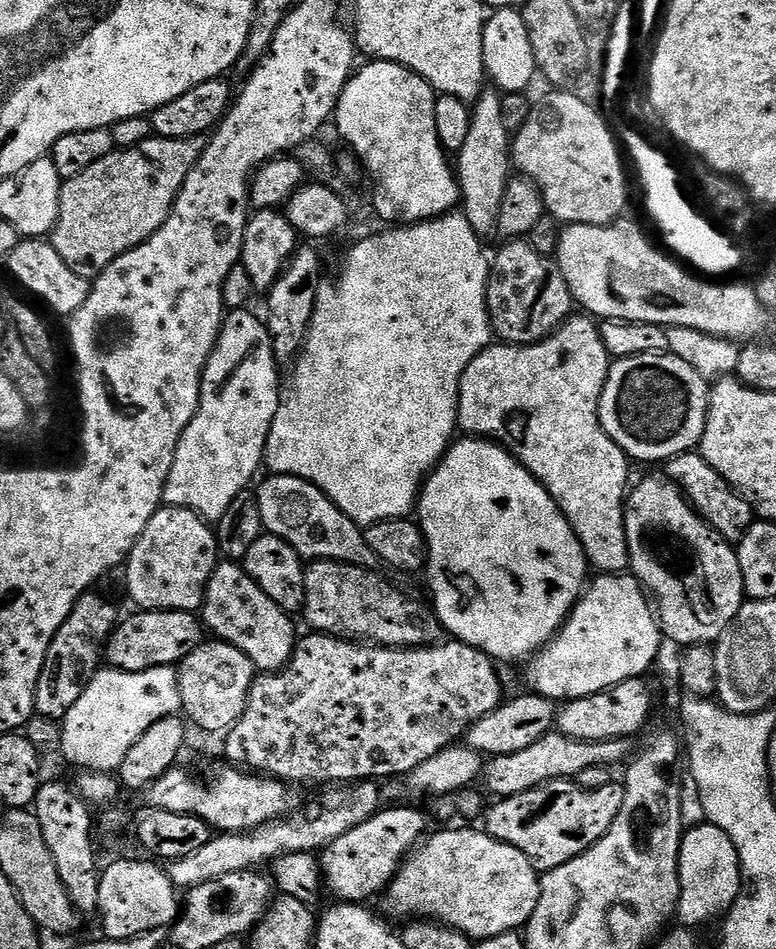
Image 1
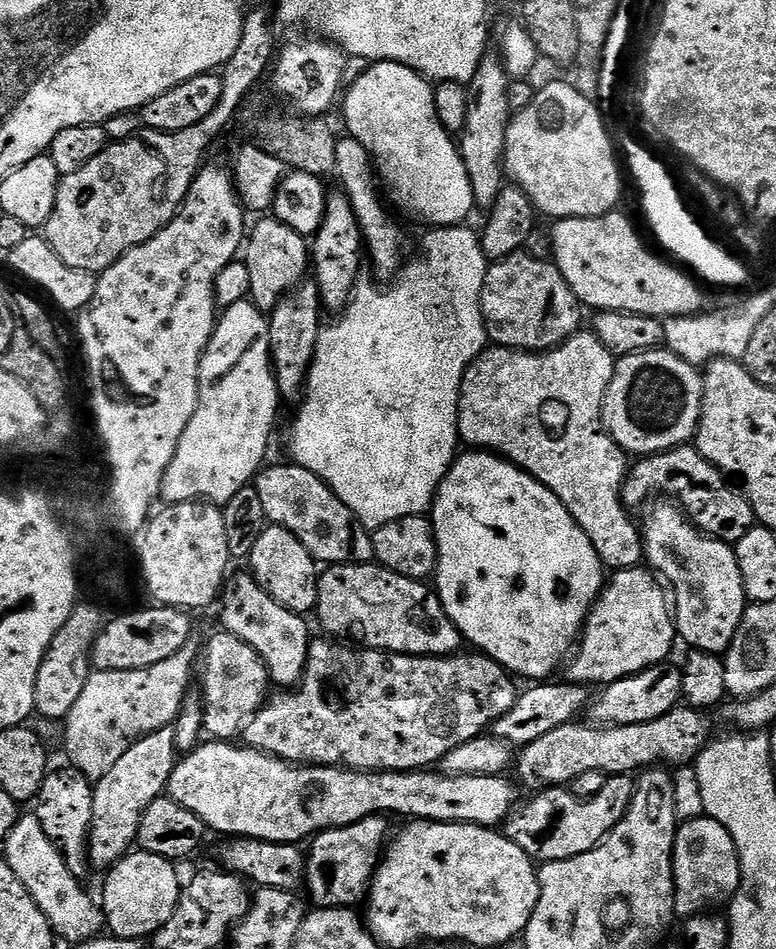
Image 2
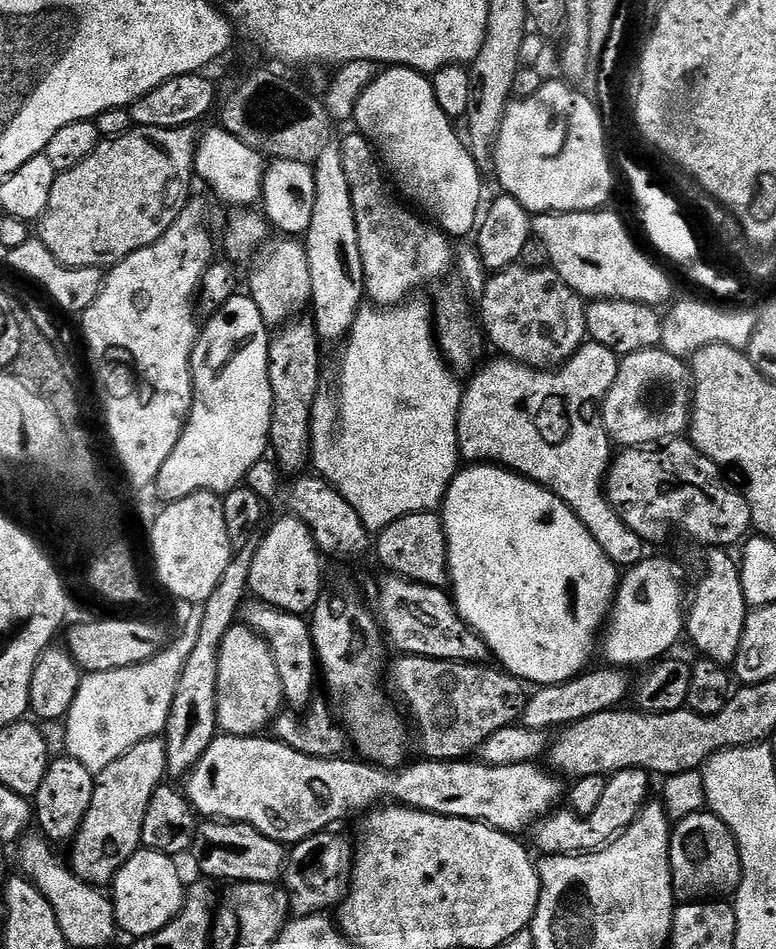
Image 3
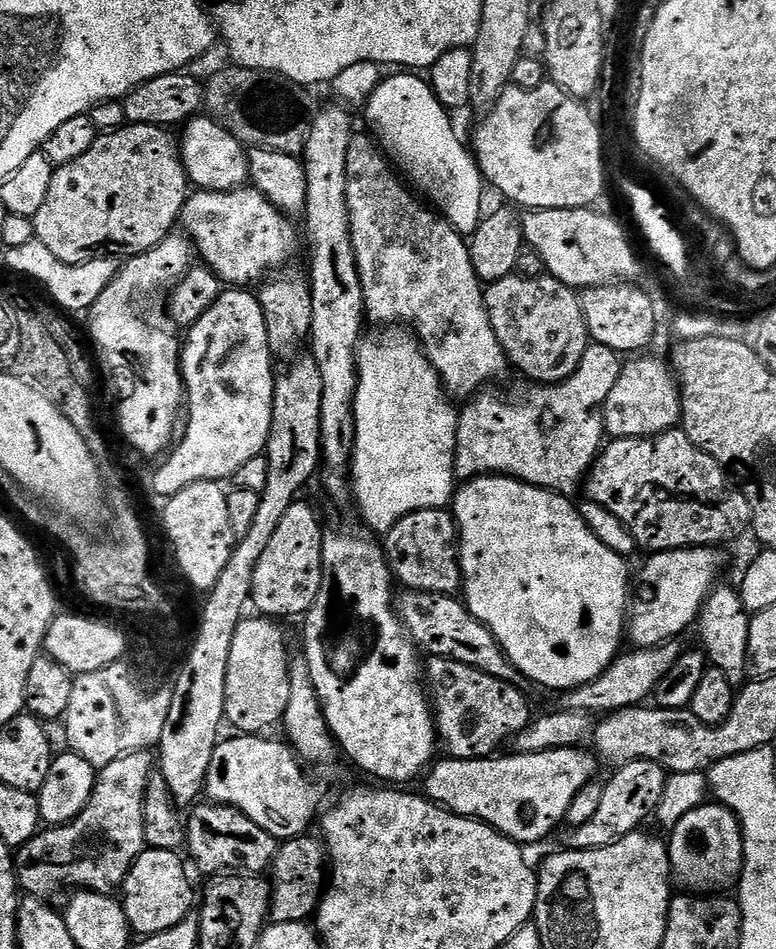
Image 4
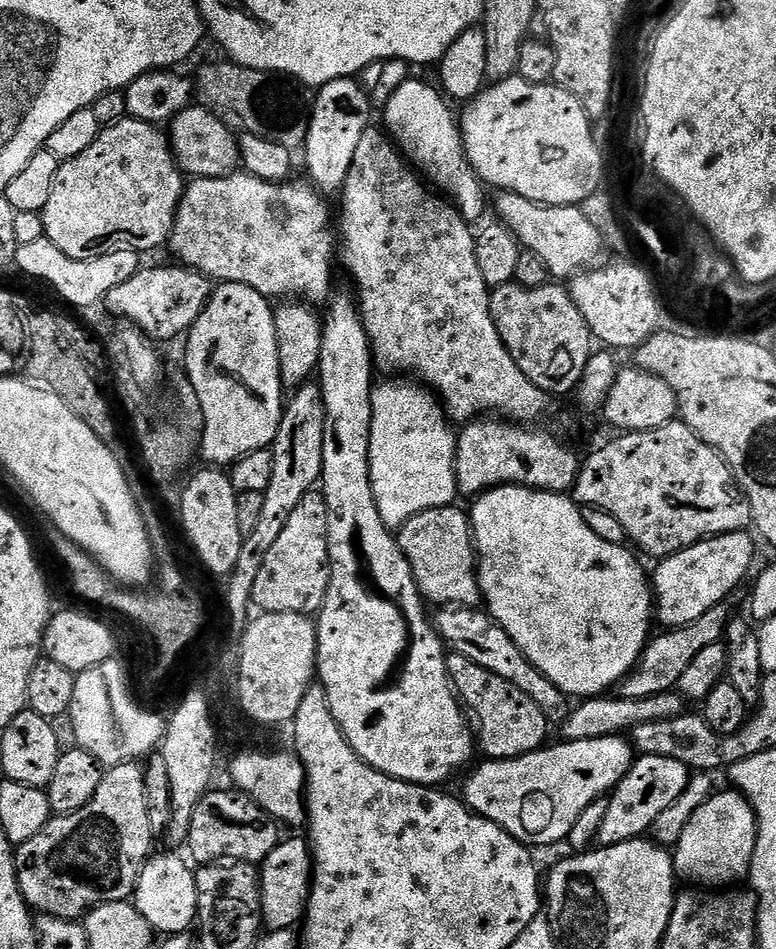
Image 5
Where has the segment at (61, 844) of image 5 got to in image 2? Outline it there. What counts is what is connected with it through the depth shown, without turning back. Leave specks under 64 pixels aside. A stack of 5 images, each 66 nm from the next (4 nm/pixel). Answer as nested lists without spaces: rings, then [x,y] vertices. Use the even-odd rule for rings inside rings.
[[[175,727],[159,728],[134,742],[134,746],[118,758],[110,774],[95,781],[92,793],[94,814],[92,828],[88,831],[88,859],[93,869],[112,868],[133,851],[142,814],[146,814],[146,806],[150,806],[150,802],[165,795],[177,759]]]

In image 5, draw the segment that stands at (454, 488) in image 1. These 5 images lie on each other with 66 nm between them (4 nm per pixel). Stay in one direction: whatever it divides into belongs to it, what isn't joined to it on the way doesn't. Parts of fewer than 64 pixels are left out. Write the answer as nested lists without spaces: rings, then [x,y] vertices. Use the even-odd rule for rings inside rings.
[[[502,484],[498,488],[489,488],[488,491],[481,492],[471,501],[471,504],[472,539],[477,559],[476,577],[480,583],[483,603],[485,605],[488,603],[486,605],[488,615],[499,622],[502,630],[506,630],[506,634],[510,634],[510,638],[518,646],[518,650],[522,650],[522,654],[526,654],[529,662],[569,697],[595,698],[615,689],[640,661],[640,655],[643,654],[650,639],[650,633],[653,631],[651,628],[654,620],[654,593],[649,573],[647,571],[644,573],[643,566],[636,561],[637,553],[635,551],[627,552],[624,544],[603,540],[599,531],[593,525],[591,528],[584,521],[583,514],[585,515],[585,513],[582,511],[581,505],[577,504],[575,499],[568,494],[542,492],[539,488],[521,488],[518,484]]]

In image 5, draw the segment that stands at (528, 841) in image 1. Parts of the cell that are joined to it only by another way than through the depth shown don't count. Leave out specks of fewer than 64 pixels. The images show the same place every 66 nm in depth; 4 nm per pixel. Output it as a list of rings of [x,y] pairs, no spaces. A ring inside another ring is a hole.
[[[641,755],[633,759],[631,770],[607,797],[609,805],[595,839],[601,845],[607,846],[643,837],[651,829],[658,814],[672,806],[682,794],[682,790],[686,790],[689,775],[688,765],[674,758]]]

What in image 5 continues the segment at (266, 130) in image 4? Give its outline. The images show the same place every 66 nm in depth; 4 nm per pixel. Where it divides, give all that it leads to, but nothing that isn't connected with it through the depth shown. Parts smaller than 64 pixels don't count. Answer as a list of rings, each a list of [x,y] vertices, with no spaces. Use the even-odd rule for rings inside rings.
[[[229,60],[204,65],[194,76],[193,95],[199,107],[210,110],[220,122],[234,132],[258,134],[293,150],[301,149],[308,133],[311,115],[307,89],[291,77],[276,80],[271,72],[243,67]]]

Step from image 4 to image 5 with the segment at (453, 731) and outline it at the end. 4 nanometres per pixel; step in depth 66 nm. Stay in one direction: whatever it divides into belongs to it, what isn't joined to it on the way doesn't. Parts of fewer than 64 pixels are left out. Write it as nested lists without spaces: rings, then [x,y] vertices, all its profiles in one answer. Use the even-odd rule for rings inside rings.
[[[455,654],[448,656],[448,675],[457,697],[474,721],[474,740],[490,760],[509,760],[536,752],[549,743],[550,721],[527,694],[522,694],[514,682],[498,678],[490,670]]]

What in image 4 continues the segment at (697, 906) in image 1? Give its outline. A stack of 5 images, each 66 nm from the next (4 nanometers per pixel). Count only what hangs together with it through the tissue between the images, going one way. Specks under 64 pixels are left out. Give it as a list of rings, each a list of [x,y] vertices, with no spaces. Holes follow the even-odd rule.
[[[705,802],[670,829],[667,837],[672,878],[692,894],[724,894],[735,889],[744,872],[744,830],[731,808],[720,802]]]

